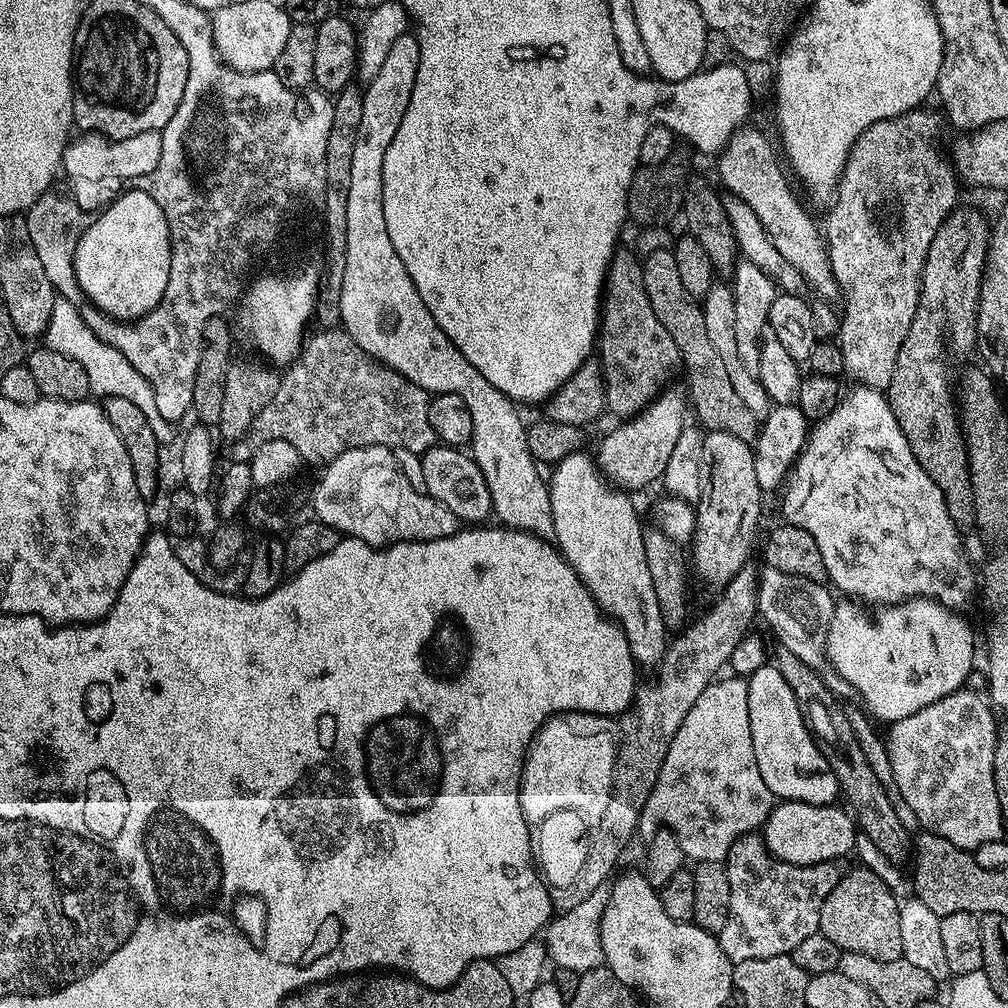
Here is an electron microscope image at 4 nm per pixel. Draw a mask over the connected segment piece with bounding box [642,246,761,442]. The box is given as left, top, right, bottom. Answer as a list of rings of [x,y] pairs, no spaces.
[[[664,246],[656,251],[649,251],[643,257],[642,263],[646,278],[646,294],[650,294],[650,306],[654,306],[654,314],[658,314],[658,322],[666,326],[670,338],[674,338],[674,346],[678,346],[682,372],[688,375],[689,393],[687,392],[687,395],[690,397],[691,407],[692,404],[696,407],[696,416],[701,420],[699,423],[708,432],[725,432],[734,434],[734,438],[755,441],[761,430],[761,421],[757,413],[751,412],[742,403],[741,396],[735,392],[726,374],[722,357],[710,343],[701,301],[691,296],[686,286],[682,286],[675,251]]]

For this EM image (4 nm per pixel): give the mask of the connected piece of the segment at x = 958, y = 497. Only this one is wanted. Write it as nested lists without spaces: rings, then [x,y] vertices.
[[[957,206],[952,209],[926,254],[920,275],[920,301],[914,310],[914,322],[910,322],[910,330],[906,330],[906,342],[902,342],[902,350],[898,350],[898,362],[894,362],[894,378],[890,378],[890,386],[886,390],[890,410],[894,410],[898,426],[902,426],[902,434],[906,434],[910,450],[914,450],[914,458],[918,458],[922,470],[926,470],[926,474],[934,478],[934,486],[942,490],[942,498],[946,498],[946,510],[950,510],[954,526],[964,534],[976,528],[974,490],[968,469],[968,448],[964,445],[964,430],[958,415],[958,400],[954,395],[954,376],[952,380],[944,359],[948,356],[948,348],[956,356],[977,351],[976,307],[980,305],[980,283],[984,281],[989,243],[990,220],[976,208]]]

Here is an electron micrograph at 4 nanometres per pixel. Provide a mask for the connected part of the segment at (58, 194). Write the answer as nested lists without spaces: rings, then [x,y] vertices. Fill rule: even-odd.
[[[51,188],[35,200],[25,213],[27,229],[30,233],[34,252],[41,259],[42,270],[51,282],[57,295],[71,304],[81,305],[85,301],[84,292],[78,286],[76,271],[73,266],[74,250],[82,234],[96,220],[95,211],[88,212],[80,208],[69,191]]]

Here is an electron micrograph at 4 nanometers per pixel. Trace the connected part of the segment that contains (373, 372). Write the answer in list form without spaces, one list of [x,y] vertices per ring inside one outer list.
[[[343,327],[317,333],[317,336],[309,335],[305,339],[299,356],[283,369],[278,394],[266,402],[266,410],[254,418],[251,430],[231,445],[233,461],[251,461],[254,453],[271,440],[290,442],[290,446],[298,450],[301,461],[308,463],[309,460],[319,466],[326,466],[334,458],[346,454],[346,450],[362,446],[386,446],[393,450],[405,448],[423,454],[437,443],[434,426],[430,426],[430,393],[427,390],[366,354],[366,350],[362,350],[362,346],[358,346],[358,342],[354,342]]]

